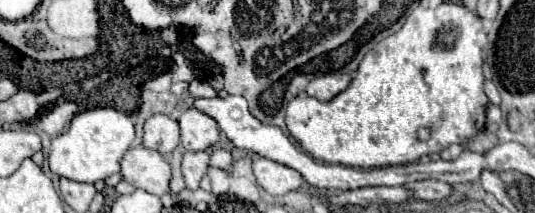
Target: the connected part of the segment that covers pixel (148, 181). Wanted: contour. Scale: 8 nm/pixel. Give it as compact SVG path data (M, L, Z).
M131 147L121 159L121 175L137 189L145 189L155 195L169 193L171 165L161 153L147 147Z

